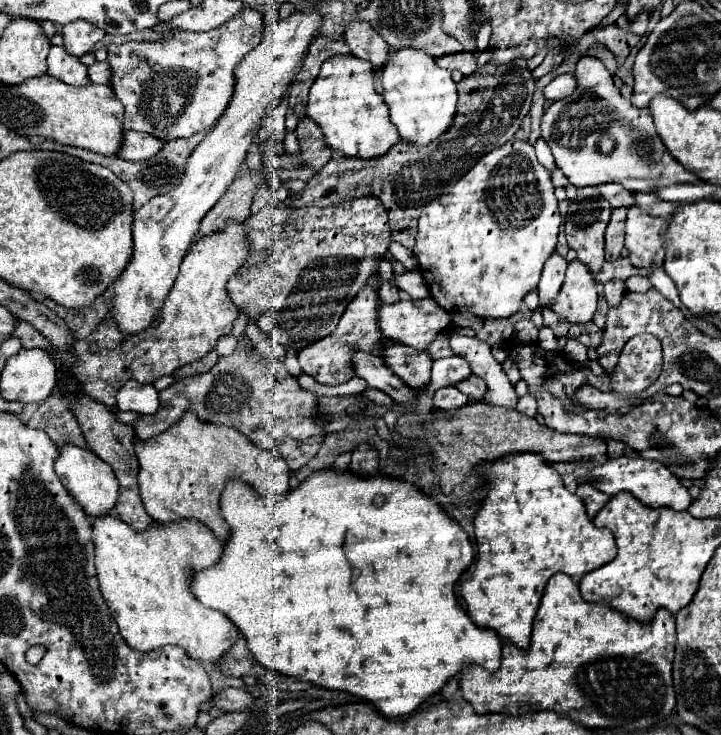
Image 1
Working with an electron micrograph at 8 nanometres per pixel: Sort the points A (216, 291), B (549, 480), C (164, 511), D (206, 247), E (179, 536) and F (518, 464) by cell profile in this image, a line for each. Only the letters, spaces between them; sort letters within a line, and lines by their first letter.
A D
B F
C
E

